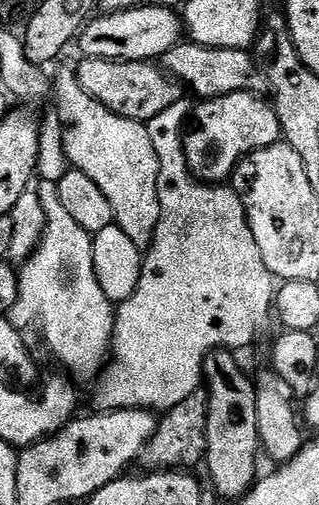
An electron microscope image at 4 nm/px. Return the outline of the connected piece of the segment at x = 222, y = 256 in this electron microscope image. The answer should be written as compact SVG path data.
M180 101L169 105L169 109L165 109L162 113L157 113L157 117L153 117L146 123L149 141L153 141L153 149L159 158L159 168L157 169L159 220L157 221L157 229L155 230L153 241L142 256L140 279L137 281L135 292L123 303L118 304L115 313L115 332L111 338L110 349L110 354L113 358L106 364L105 370L98 380L98 383L100 382L99 388L95 391L95 403L99 406L96 408L103 413L137 410L166 413L172 407L181 405L181 401L185 401L185 397L189 397L189 393L200 390L201 384L204 382L203 362L206 361L208 353L216 349L236 349L235 347L249 346L258 337L259 330L266 325L267 318L270 320L273 315L273 300L276 292L276 288L273 286L273 276L261 257L261 249L257 249L257 241L253 241L253 229L249 229L249 221L247 220L242 197L236 193L234 186L205 183L196 179L191 174L189 165L185 161L183 136L192 111L192 104L189 105L186 101Z

